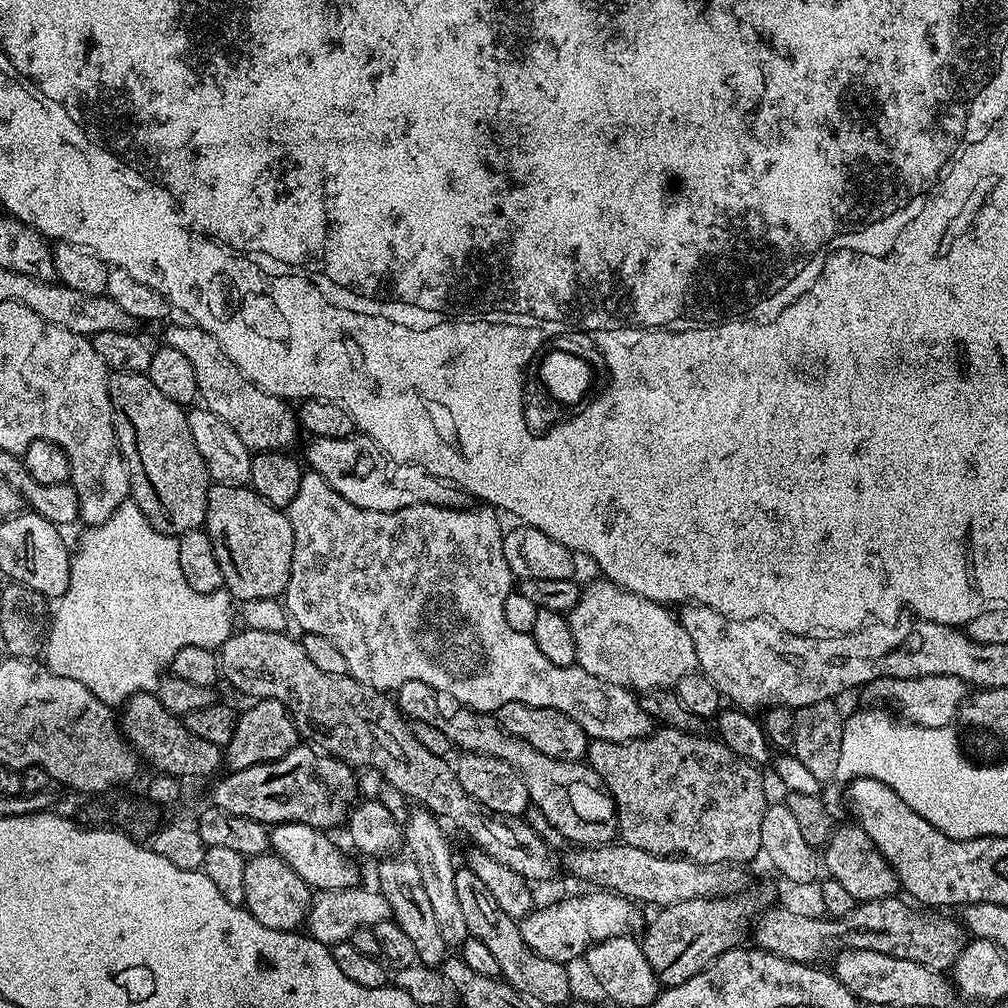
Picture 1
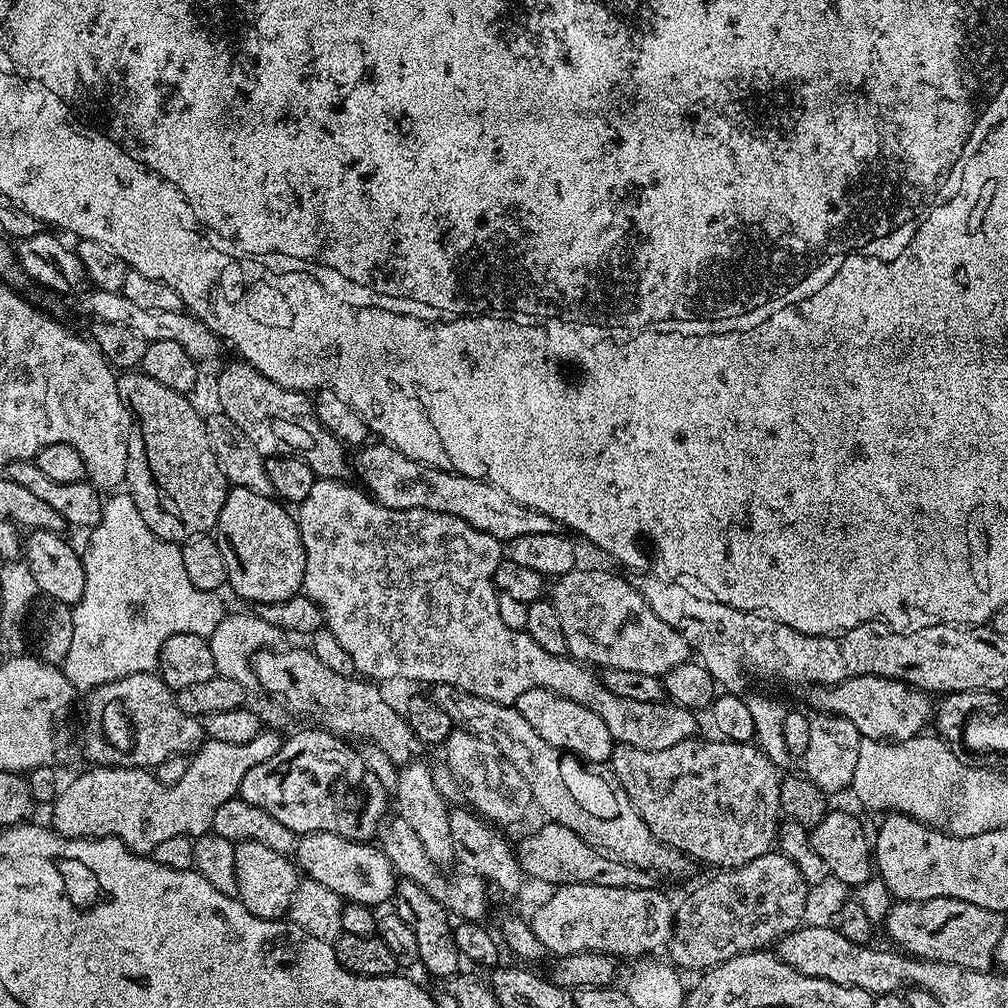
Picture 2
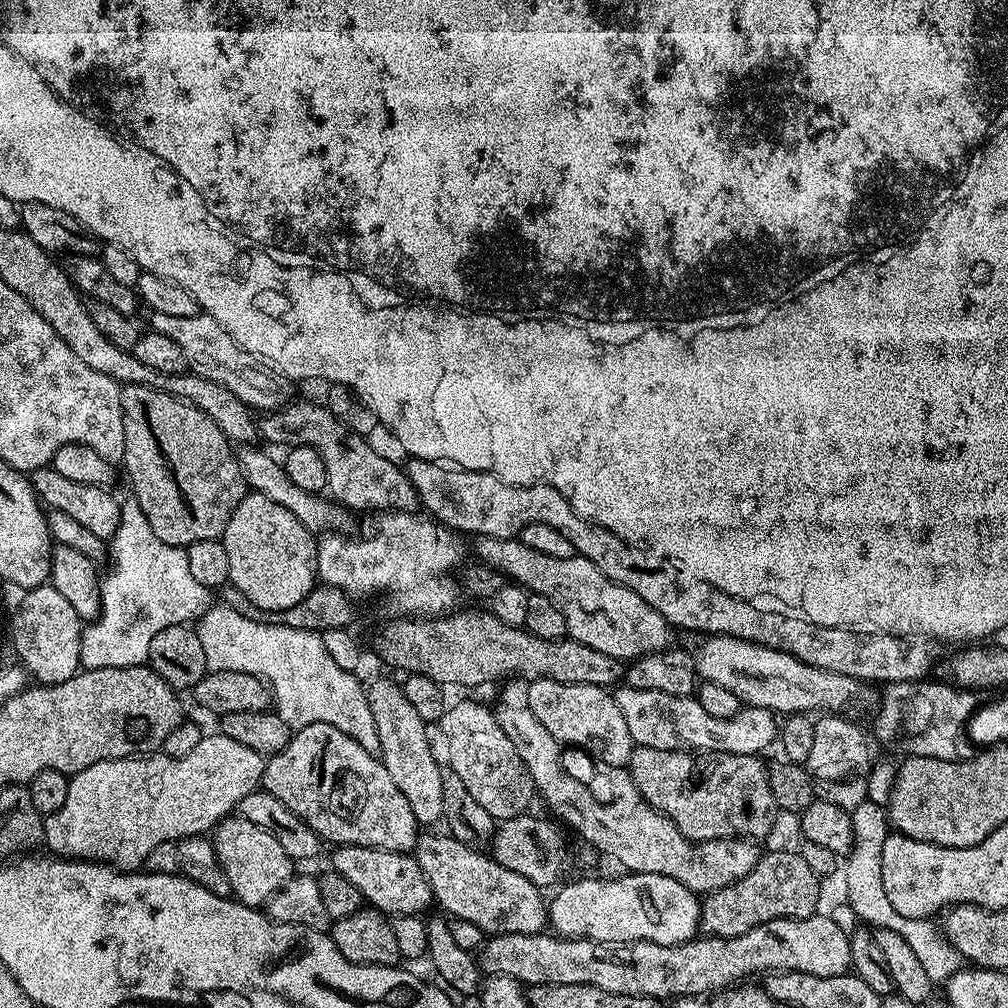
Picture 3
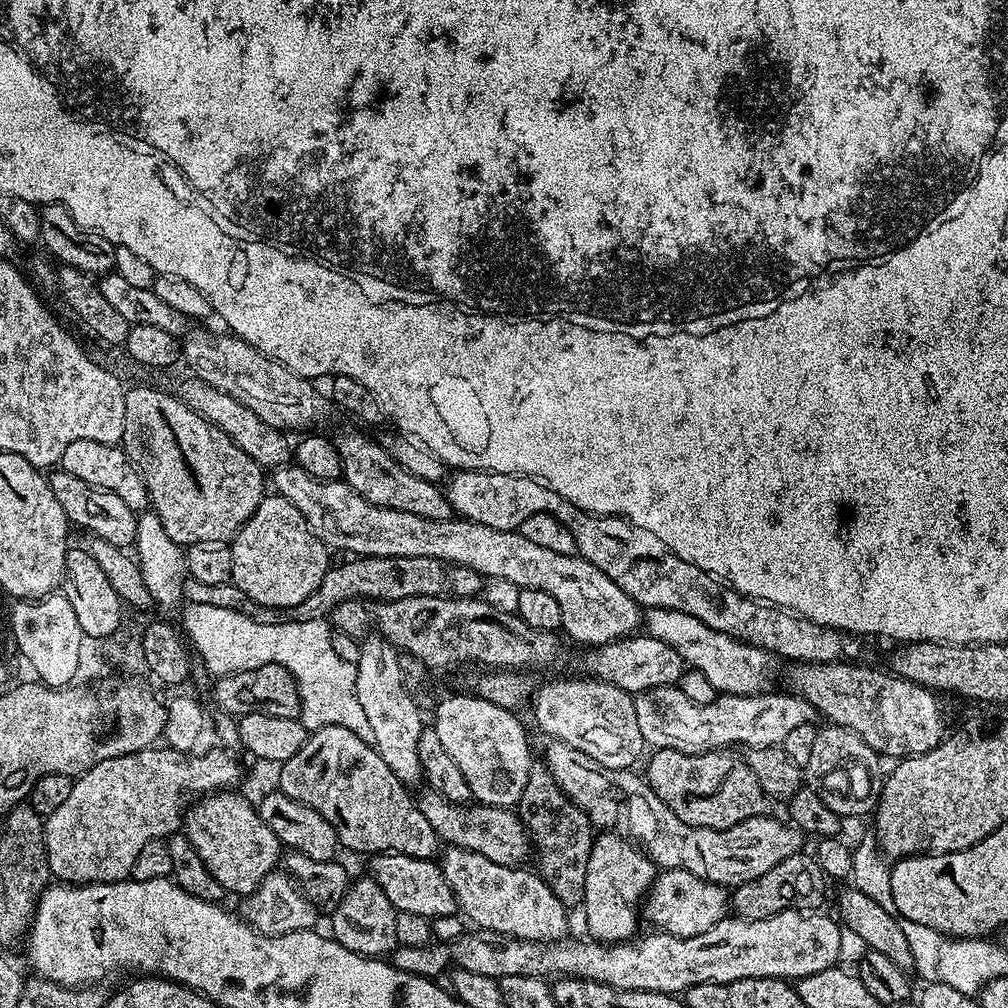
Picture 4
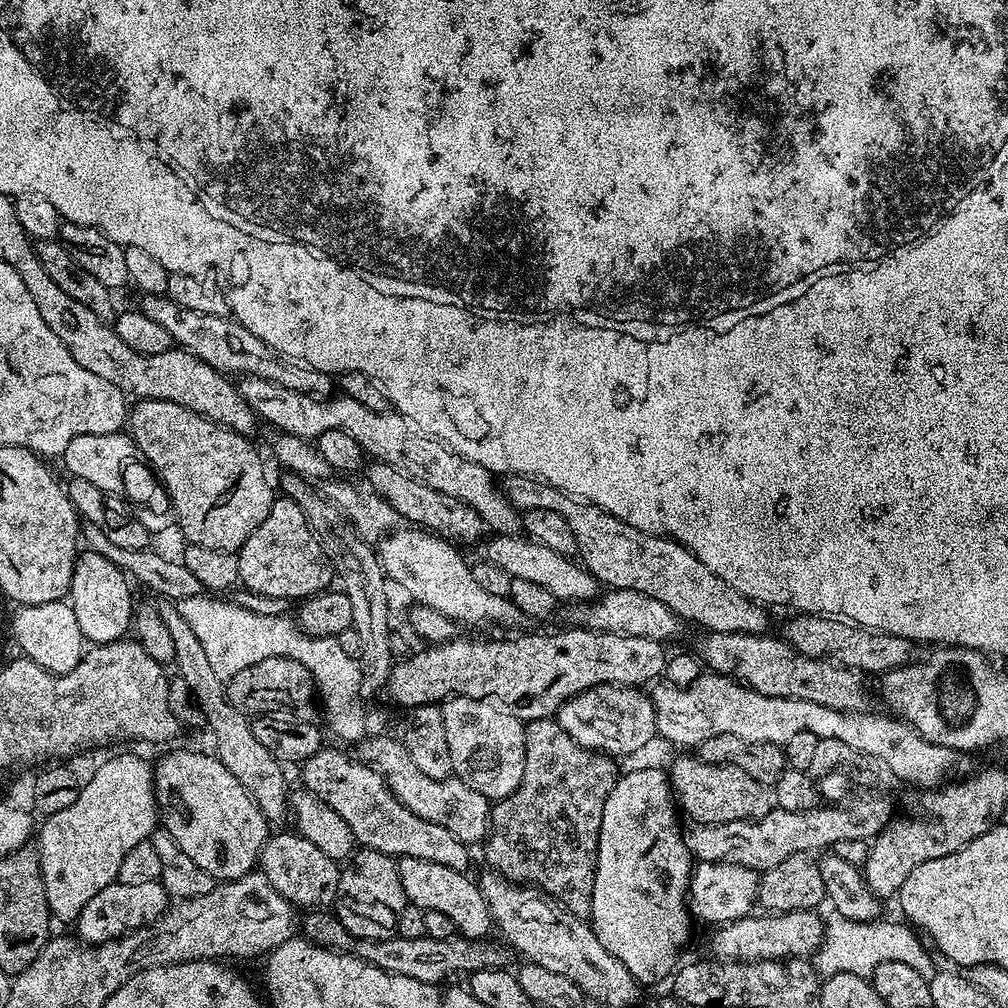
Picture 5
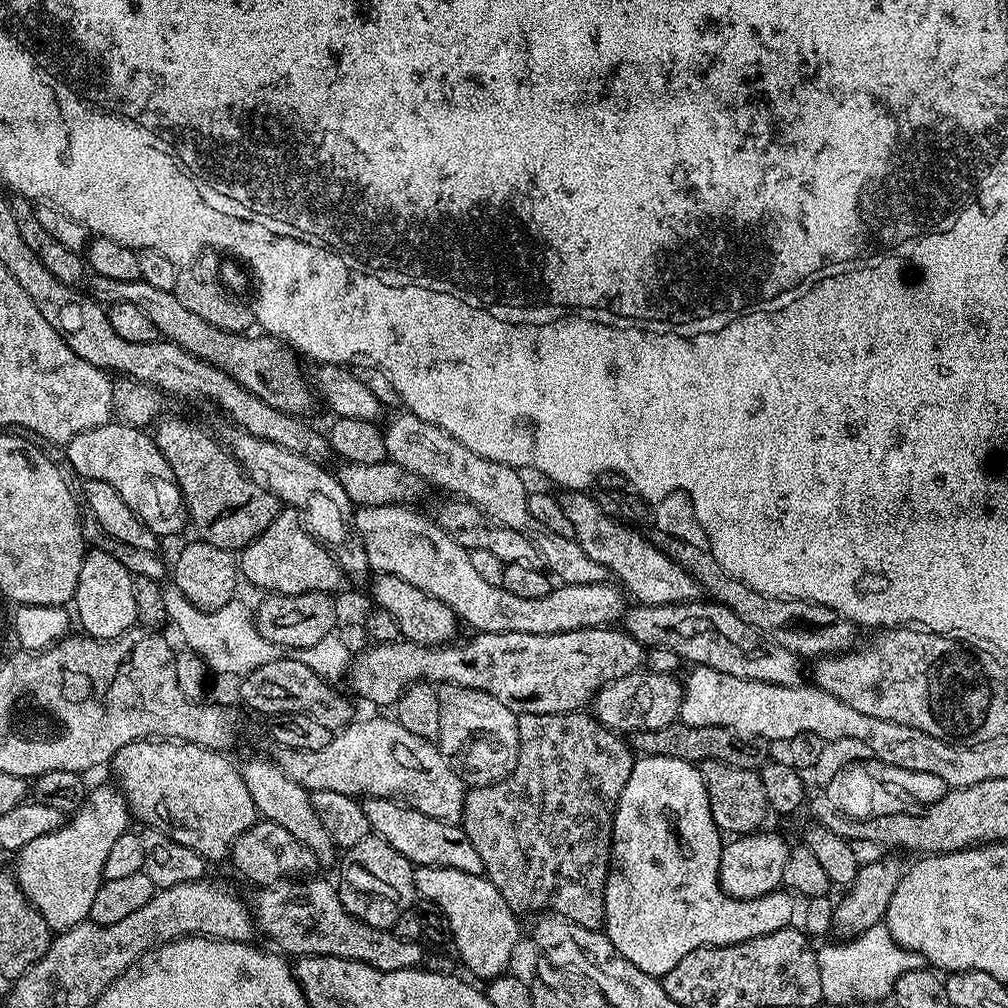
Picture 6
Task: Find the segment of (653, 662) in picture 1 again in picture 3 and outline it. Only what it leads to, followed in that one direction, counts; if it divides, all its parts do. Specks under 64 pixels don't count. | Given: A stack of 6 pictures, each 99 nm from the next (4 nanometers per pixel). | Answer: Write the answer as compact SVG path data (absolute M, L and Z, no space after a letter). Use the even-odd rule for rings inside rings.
M481 536L475 543L475 559L479 563L502 573L511 583L527 588L529 593L550 598L550 602L554 602L554 606L562 610L562 618L566 618L568 636L580 644L590 646L590 650L602 650L602 654L610 654L610 658L631 662L639 660L642 656L649 656L652 652L662 652L669 647L670 625L662 618L662 614L658 614L658 610L654 610L646 601L638 598L634 590L606 578L606 574L602 574L602 570L598 570L598 566L594 566L594 562L590 562L584 556L550 558L548 554L538 554L538 550L530 550L519 538L507 540Z

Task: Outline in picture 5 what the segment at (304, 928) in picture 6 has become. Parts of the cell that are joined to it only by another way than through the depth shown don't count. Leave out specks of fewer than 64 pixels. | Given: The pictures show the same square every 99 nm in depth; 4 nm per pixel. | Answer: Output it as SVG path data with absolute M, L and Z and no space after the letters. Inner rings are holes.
M312 910L307 913L308 924L312 927L310 939L313 944L320 944L323 948L334 948L337 952L346 952L364 960L368 964L378 966L378 970L388 972L391 976L405 976L414 978L423 984L443 985L447 976L455 972L471 974L481 972L487 968L508 968L514 959L507 943L499 939L485 938L471 940L468 936L455 935L448 940L442 938L402 938L393 935L385 940L358 940L350 935L342 926L338 917L328 910Z

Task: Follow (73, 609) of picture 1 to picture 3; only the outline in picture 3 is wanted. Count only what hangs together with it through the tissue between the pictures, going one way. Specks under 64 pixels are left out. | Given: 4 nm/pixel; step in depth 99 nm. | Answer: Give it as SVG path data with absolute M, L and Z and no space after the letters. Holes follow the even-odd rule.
M134 498L125 499L120 505L118 530L114 530L110 541L110 560L111 556L112 565L108 573L103 573L100 582L100 615L81 634L80 668L84 670L144 664L150 654L154 634L166 630L166 626L191 625L199 621L214 604L213 593L192 576L185 549L162 542L162 538L150 530L150 522L146 522L146 514L142 514L142 506L138 506Z

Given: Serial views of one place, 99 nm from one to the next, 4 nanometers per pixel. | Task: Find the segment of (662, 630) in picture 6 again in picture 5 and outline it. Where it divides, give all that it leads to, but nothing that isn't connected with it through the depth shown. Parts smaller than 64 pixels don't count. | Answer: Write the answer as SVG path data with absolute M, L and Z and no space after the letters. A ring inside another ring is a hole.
M708 632L705 640L701 642L698 655L705 665L708 664L713 673L730 676L739 680L747 688L752 688L758 694L766 694L770 698L794 698L802 702L818 702L818 706L830 706L832 710L843 712L863 712L869 707L868 692L864 689L865 677L861 673L845 668L834 660L819 660L810 658L788 645L787 640L777 638L772 634L755 636L745 632Z

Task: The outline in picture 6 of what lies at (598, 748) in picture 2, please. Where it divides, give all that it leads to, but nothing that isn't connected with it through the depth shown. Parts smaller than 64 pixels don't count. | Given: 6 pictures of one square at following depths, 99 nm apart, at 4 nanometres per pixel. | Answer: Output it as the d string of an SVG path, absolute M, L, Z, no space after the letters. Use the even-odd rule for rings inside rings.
M641 670L632 672L626 678L611 680L606 687L596 693L590 708L595 719L605 728L611 728L617 734L649 732L677 723L680 703L684 697L683 683L671 672L658 674Z

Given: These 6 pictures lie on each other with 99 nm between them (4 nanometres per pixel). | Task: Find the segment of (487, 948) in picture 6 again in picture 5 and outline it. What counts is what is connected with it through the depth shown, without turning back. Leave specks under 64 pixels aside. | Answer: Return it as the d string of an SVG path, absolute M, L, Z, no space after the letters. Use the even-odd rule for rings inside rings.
M409 856L399 857L396 869L402 878L402 890L409 904L417 904L420 908L442 910L454 922L457 933L468 936L471 940L483 940L493 931L492 915L486 906L486 898L482 898L480 885L468 874L454 870L450 866L442 866L438 862L426 862Z

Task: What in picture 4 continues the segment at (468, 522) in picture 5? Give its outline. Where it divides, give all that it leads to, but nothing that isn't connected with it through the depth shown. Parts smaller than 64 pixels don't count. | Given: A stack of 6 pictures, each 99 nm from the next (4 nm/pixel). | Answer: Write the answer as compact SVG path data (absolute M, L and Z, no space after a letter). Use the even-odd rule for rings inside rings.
M344 432L334 440L336 452L340 455L340 465L344 471L342 477L362 498L390 510L402 510L406 514L418 514L418 518L446 520L453 515L445 491L429 480L410 474L393 458L383 443L371 440L360 432Z

